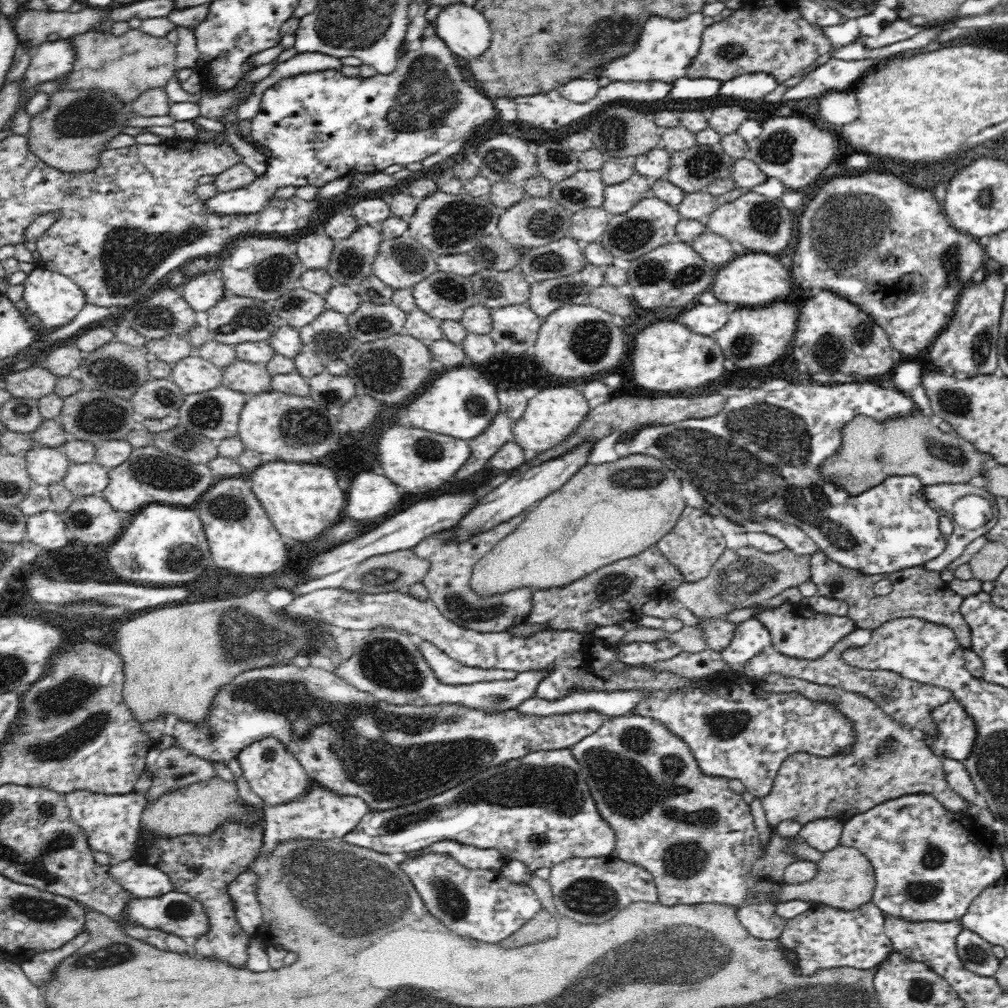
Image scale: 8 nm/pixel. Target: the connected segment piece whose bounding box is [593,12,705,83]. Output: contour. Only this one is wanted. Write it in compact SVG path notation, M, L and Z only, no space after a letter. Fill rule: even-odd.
M700 12L689 14L687 19L679 19L678 21L651 17L642 24L642 30L635 40L636 44L633 46L632 53L608 62L593 76L595 78L607 76L614 81L622 82L660 81L667 83L686 77L687 68L702 45L702 36L700 36L700 40L696 40L694 36L690 38L690 34L686 34L688 36L686 40L678 40L678 22L680 24L702 24L704 26L704 18Z

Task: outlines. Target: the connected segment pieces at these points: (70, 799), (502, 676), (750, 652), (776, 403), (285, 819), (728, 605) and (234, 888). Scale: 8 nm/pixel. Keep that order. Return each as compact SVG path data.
M74 790L65 795L70 818L84 829L93 852L105 852L120 862L136 857L146 793L132 791L128 794L100 794L89 790Z
M428 641L417 646L428 666L434 671L437 680L444 684L474 684L474 682L490 682L494 680L512 680L517 672L511 670L488 669L464 666L450 658L442 649Z
M751 617L737 624L734 636L718 655L724 659L734 671L741 671L745 662L762 650L772 648L771 634L759 620Z
M820 377L820 383L790 382L782 390L763 390L761 386L728 391L726 403L716 416L684 419L669 425L643 426L619 441L615 453L620 458L646 455L663 462L680 480L692 484L706 501L730 521L758 522L760 517L774 518L798 526L809 535L828 558L842 567L873 575L924 565L940 556L946 540L939 530L941 511L927 505L921 481L913 476L890 477L869 492L851 496L832 482L823 482L819 472L826 459L840 450L842 426L854 416L872 416L878 422L904 418L914 412L914 401L898 389L874 384L872 380L836 383Z
M312 781L299 797L281 805L265 806L262 822L265 828L263 854L272 854L272 850L278 844L288 840L304 838L320 841L340 840L344 835L352 832L362 817L370 811L364 799L352 795L340 795Z
M754 547L726 549L702 580L681 583L669 595L698 619L724 619L736 609L760 606L786 588L810 581L810 556L796 554L788 548L764 553Z
M244 871L228 884L228 895L235 906L236 920L247 936L254 935L258 926L262 924L256 884L258 884L258 875L252 871Z

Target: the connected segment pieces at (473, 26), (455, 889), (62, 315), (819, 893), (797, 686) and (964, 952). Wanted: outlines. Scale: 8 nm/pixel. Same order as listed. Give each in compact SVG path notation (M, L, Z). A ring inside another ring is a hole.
M463 3L444 6L434 27L438 37L461 61L478 58L490 48L492 31L489 22L474 7Z
M430 851L406 857L399 867L408 874L428 912L462 937L500 944L543 908L527 883L514 882L500 871L466 868L446 854Z
M46 268L32 270L23 284L25 286L23 291L24 302L35 318L40 319L42 326L46 326L46 332L68 324L87 303L81 287L71 278Z
M840 844L836 848L824 852L816 865L818 865L818 874L812 880L793 885L785 883L776 892L770 892L768 897L772 897L772 901L780 903L804 899L812 904L820 903L844 911L857 909L872 900L872 894L875 890L874 869L866 855L862 854L857 848Z
M766 674L763 677L765 692L770 694L780 694L784 692L799 692L804 698L816 702L831 702L835 707L853 724L855 732L854 746L849 753L836 753L835 755L822 758L814 754L799 752L790 755L779 768L774 777L774 782L770 792L763 796L761 803L766 815L766 820L770 828L776 828L782 821L790 819L800 822L800 826L808 825L809 822L818 819L835 818L844 823L848 819L856 816L856 812L863 812L886 802L888 799L900 798L906 794L931 794L942 803L944 807L952 812L962 812L966 810L968 801L962 798L954 789L949 787L948 781L943 771L943 757L932 752L922 736L907 725L896 722L888 716L875 702L869 698L848 692L833 686L820 686L807 680L799 678L788 678L779 674Z
M962 928L962 933L957 937L956 947L958 957L962 960L967 970L970 970L977 976L994 977L996 975L996 972L999 970L1000 961L992 953L993 946L984 941L976 932Z

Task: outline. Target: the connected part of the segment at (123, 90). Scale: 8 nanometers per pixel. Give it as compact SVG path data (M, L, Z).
M129 30L122 36L114 36L106 31L90 31L71 38L76 49L76 62L71 71L57 82L61 90L97 88L111 92L122 102L132 103L142 92L150 88L169 88L177 72L176 46L165 37L156 38L138 30Z

